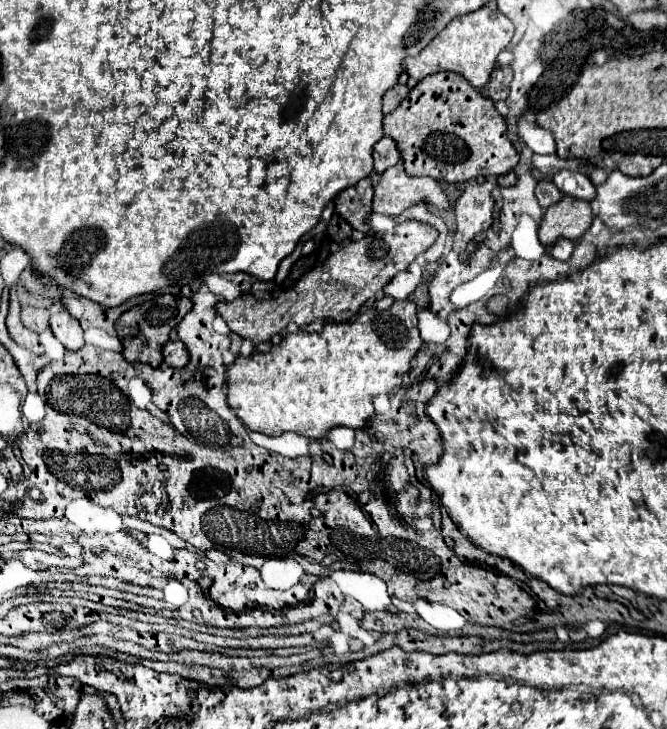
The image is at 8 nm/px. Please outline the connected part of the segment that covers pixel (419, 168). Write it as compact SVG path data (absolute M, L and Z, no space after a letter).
M433 73L421 79L399 103L399 107L385 115L383 131L397 143L407 175L431 177L439 183L463 183L479 175L505 175L519 161L515 147L507 139L505 119L495 111L493 101L483 97L457 73Z

